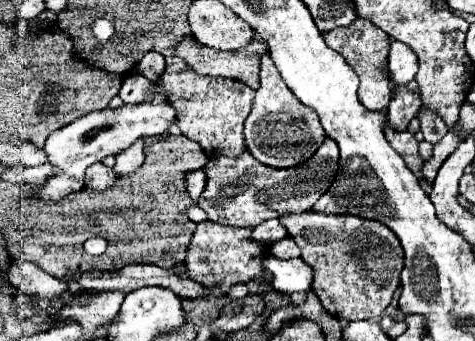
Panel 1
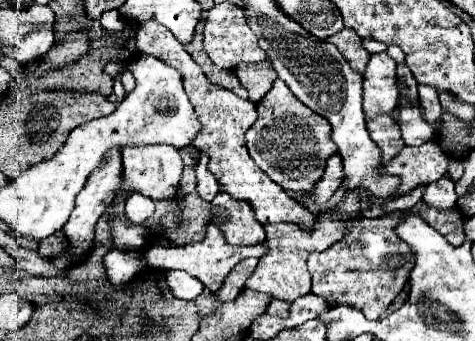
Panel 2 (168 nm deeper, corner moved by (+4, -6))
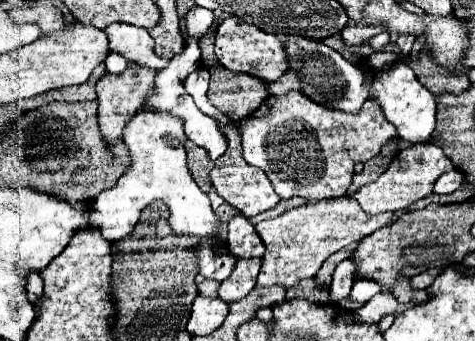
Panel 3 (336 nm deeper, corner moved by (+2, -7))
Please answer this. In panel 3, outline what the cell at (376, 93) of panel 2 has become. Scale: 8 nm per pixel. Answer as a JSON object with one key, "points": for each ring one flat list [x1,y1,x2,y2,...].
{"points":[[300,91,268,95,266,103,244,117,240,125,244,159,266,173,280,199,326,199,346,195,354,165,376,157,390,139,398,137,392,123,386,121,372,99,364,101,358,113,346,113,322,107]]}

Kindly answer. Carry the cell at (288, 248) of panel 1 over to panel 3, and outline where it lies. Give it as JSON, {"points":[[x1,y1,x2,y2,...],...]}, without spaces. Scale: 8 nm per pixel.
{"points":[[340,197,340,199,314,199,302,207,286,211,280,217,258,223,254,229,258,231,260,239,266,245,266,255,262,259,258,285,292,287,298,279,316,275,322,263,332,253,344,249,354,241,364,239,366,235,384,227,392,217,394,213,366,215,362,207,354,203,354,199]]}

